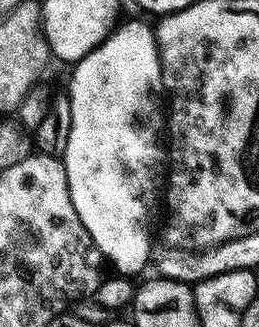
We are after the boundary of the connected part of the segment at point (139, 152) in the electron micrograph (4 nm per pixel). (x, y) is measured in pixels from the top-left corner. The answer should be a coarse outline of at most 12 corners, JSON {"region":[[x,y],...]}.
{"region":[[154,27],[72,68],[61,157],[116,273],[153,260],[165,172]]}

